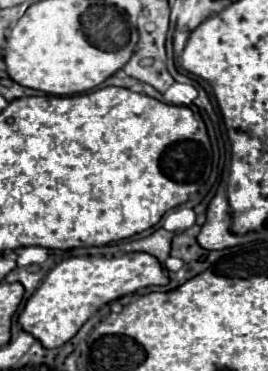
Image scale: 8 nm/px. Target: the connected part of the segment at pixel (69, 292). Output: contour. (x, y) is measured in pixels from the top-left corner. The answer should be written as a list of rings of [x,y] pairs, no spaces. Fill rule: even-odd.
[[[128,252],[118,258],[104,256],[70,256],[56,264],[44,278],[40,288],[26,300],[22,314],[18,316],[20,326],[30,332],[44,348],[58,348],[66,344],[82,324],[104,304],[134,294],[138,288],[146,286],[166,286],[168,274],[162,264],[146,252]]]

